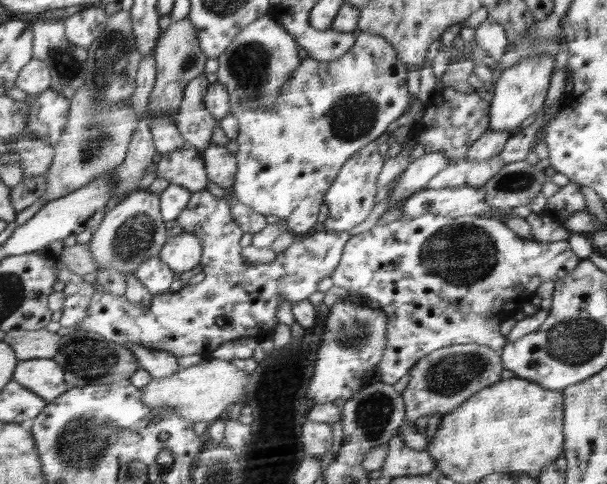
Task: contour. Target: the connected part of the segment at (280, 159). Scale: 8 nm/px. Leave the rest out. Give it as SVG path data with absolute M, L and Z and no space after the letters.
M364 31L359 33L355 41L356 43L350 49L350 52L335 61L326 63L326 73L316 73L318 65L316 60L312 58L304 59L302 64L297 69L294 69L292 79L282 87L280 97L274 103L274 109L260 111L260 109L250 109L246 105L232 105L230 108L230 114L237 117L240 122L240 131L236 139L234 139L239 145L239 149L235 153L237 159L237 175L234 181L235 196L240 202L252 206L254 210L258 210L260 213L276 215L279 219L286 220L287 231L294 232L294 236L298 240L312 232L312 227L316 225L316 219L318 219L318 211L320 211L322 201L324 201L324 195L327 195L330 191L330 185L333 185L333 182L337 179L342 165L345 165L346 161L349 161L350 157L354 156L354 153L358 153L360 149L372 143L374 139L378 139L388 129L388 125L392 121L396 121L410 105L410 95L408 95L408 87L406 87L406 65L400 63L393 46L389 45L386 38L374 35L374 33L364 33Z

